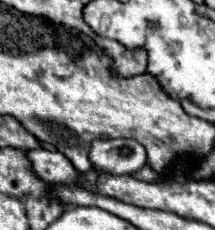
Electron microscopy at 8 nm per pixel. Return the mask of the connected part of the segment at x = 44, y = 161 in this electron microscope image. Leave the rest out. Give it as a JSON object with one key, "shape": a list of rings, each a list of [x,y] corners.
{"shape":[[[34,149],[34,151],[24,151],[26,157],[30,159],[30,167],[38,179],[44,183],[76,183],[78,171],[68,163],[64,155],[58,151],[46,151],[46,149]]]}

